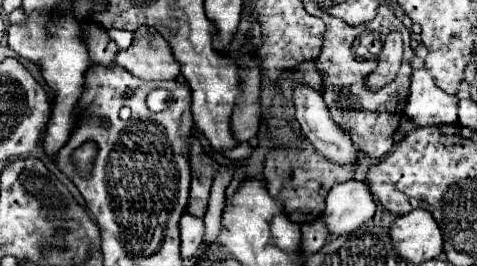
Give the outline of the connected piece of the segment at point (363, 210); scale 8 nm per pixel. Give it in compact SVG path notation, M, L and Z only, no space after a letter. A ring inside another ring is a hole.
M347 180L331 188L327 196L327 208L323 214L325 228L331 238L339 238L341 234L351 234L361 224L373 218L375 202L367 182Z

